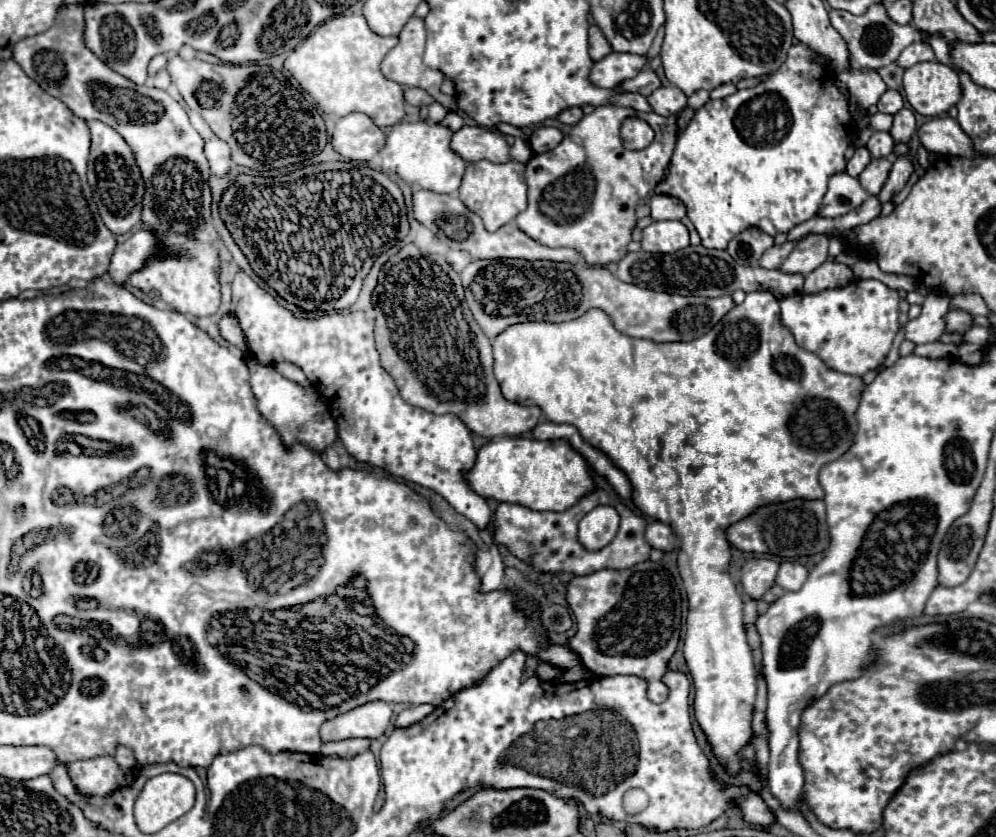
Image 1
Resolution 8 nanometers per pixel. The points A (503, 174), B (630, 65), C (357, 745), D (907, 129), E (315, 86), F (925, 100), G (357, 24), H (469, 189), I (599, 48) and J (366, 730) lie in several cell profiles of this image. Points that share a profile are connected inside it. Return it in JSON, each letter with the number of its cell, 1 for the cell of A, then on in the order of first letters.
{"A":1,"B":2,"C":3,"D":4,"E":5,"F":6,"G":5,"H":1,"I":7,"J":8}

